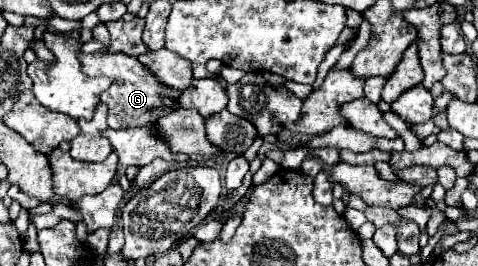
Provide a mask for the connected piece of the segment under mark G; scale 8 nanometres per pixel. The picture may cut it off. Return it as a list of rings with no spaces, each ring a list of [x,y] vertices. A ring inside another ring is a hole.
[[[79,50],[77,58],[81,60],[81,72],[85,72],[87,76],[109,76],[113,80],[113,84],[101,94],[101,102],[107,104],[107,108],[109,108],[109,118],[107,118],[109,128],[145,126],[157,114],[161,116],[161,110],[163,110],[161,94],[173,96],[173,98],[177,98],[181,94],[177,90],[157,84],[157,80],[151,76],[151,72],[145,66],[141,66],[141,62],[137,58],[131,58],[127,54],[119,54],[119,52],[117,54],[109,54],[109,52],[83,54]]]

